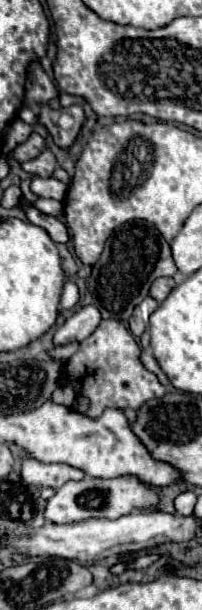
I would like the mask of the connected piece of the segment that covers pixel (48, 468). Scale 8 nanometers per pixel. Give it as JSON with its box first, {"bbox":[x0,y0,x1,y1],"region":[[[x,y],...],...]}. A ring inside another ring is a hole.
{"bbox":[21,454,85,488],"region":[[[29,454],[21,456],[21,478],[33,486],[49,486],[61,488],[69,480],[81,480],[85,476],[83,470],[73,468],[69,464],[43,464]]]}

